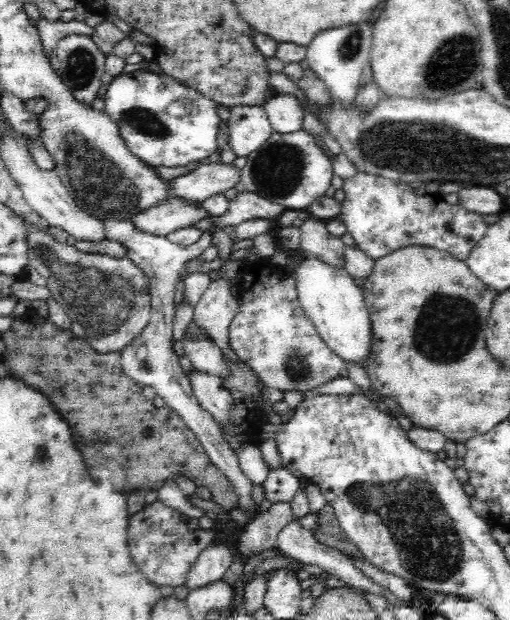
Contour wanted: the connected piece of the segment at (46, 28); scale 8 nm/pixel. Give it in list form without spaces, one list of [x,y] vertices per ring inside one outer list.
[[[40,17],[40,19],[38,19],[38,21],[36,21],[34,24],[39,31],[43,50],[48,58],[55,51],[58,41],[60,41],[62,38],[65,38],[67,35],[89,36],[94,33],[94,28],[89,27],[84,23],[84,21],[62,21],[60,19],[56,21],[50,21],[46,20],[46,18]]]

